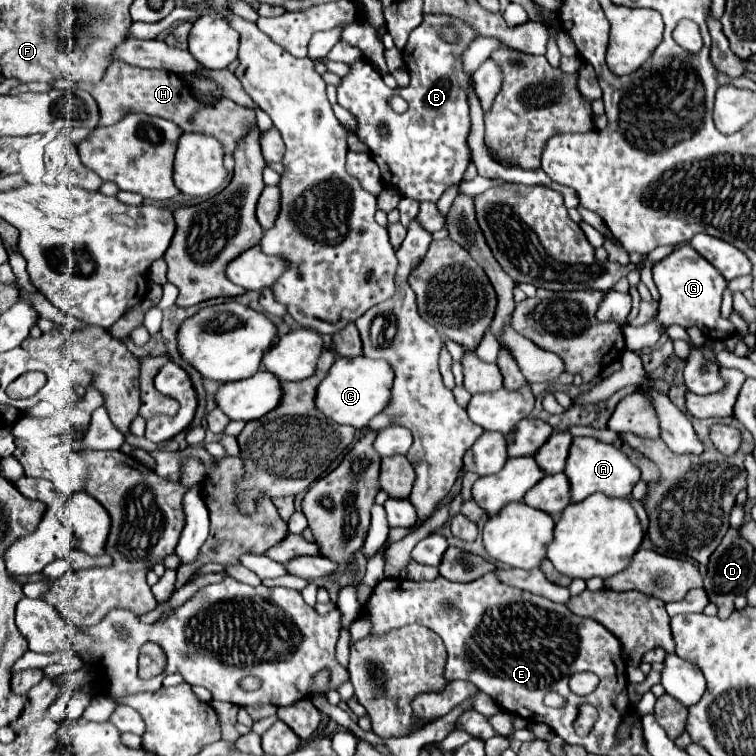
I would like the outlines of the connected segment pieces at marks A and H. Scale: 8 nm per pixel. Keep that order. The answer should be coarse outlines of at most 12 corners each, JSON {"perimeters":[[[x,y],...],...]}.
{"perimeters":[[[572,439],[570,501],[628,497],[640,479],[620,449]],[[114,61],[82,87],[98,125],[148,113],[222,143],[226,165],[254,111],[200,105],[168,71]]]}

